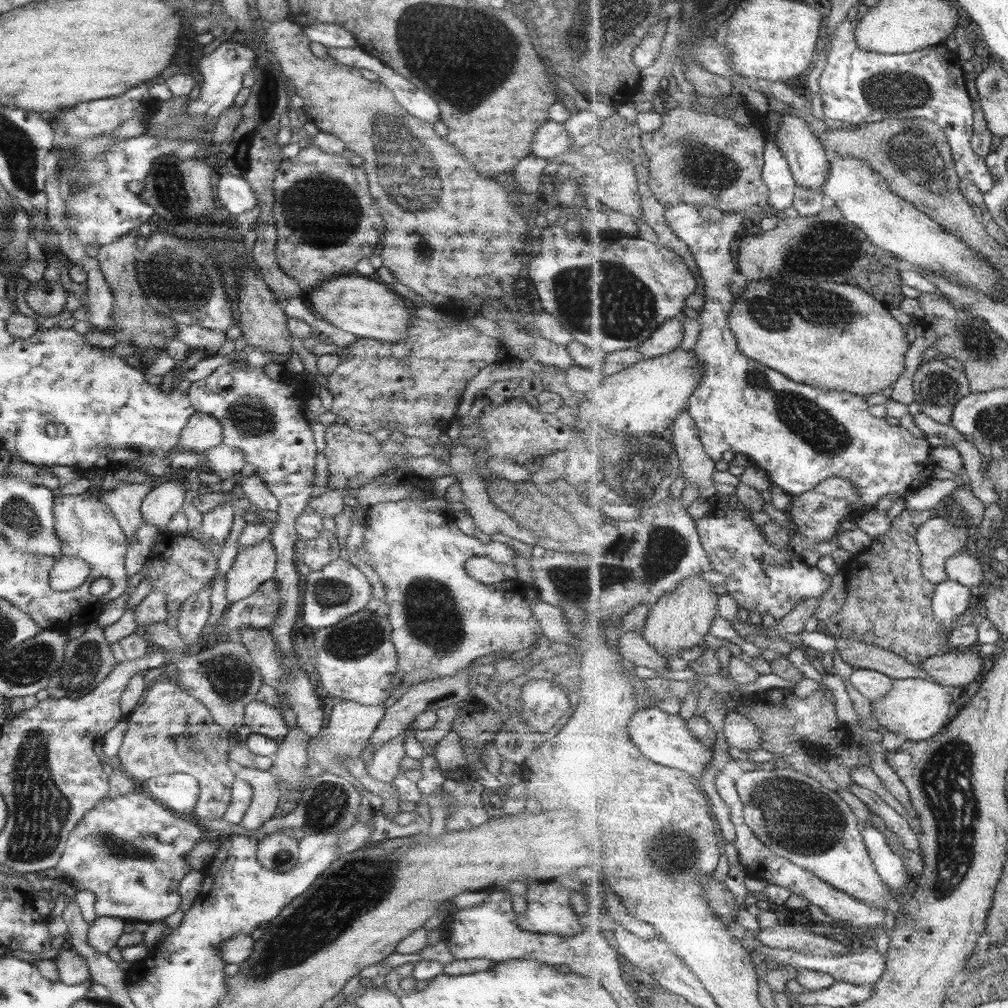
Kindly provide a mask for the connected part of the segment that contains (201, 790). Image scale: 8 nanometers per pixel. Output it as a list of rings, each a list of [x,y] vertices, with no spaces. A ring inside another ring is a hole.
[[[166,678],[161,680],[161,682],[157,682],[150,686],[147,691],[145,692],[145,696],[143,699],[140,699],[138,705],[126,714],[123,718],[126,724],[125,732],[123,733],[121,745],[118,748],[116,753],[117,760],[119,760],[119,769],[118,771],[124,773],[127,778],[131,778],[133,780],[137,780],[137,782],[141,782],[142,784],[151,777],[157,775],[166,775],[171,773],[183,773],[191,775],[195,780],[198,782],[198,798],[197,802],[195,802],[195,806],[192,810],[195,816],[199,816],[199,818],[207,818],[209,820],[213,820],[216,818],[221,818],[225,809],[230,801],[230,790],[231,790],[231,783],[234,779],[234,774],[232,770],[229,768],[228,765],[228,756],[226,755],[228,752],[229,747],[231,746],[231,742],[228,739],[228,732],[224,731],[217,723],[212,721],[210,717],[209,711],[203,706],[198,700],[195,700],[192,696],[189,696],[183,689],[179,689],[178,685],[167,680]]]

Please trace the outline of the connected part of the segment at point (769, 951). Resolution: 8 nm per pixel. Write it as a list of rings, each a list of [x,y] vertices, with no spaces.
[[[762,943],[761,946],[758,946],[755,950],[751,950],[750,954],[759,951],[761,952],[760,958],[766,960],[772,966],[787,966],[791,965],[799,968],[808,968],[809,970],[815,970],[817,972],[824,972],[825,974],[830,974],[834,976],[839,982],[849,982],[851,984],[856,984],[857,986],[863,986],[867,984],[875,984],[879,979],[883,978],[884,972],[886,971],[886,953],[878,952],[876,949],[868,948],[864,951],[857,953],[850,953],[843,956],[815,956],[814,954],[805,954],[793,949],[781,950],[780,948],[771,948]]]

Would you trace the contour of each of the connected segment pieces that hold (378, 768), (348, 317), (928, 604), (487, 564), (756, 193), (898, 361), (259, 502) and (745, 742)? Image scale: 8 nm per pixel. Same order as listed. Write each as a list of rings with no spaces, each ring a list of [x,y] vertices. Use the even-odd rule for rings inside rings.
[[[410,726],[373,750],[371,758],[364,761],[366,775],[377,782],[382,779],[390,780],[399,776],[402,771],[398,767],[398,762],[404,756],[402,738],[409,733],[413,735],[413,730]]]
[[[340,275],[325,281],[317,290],[310,291],[306,303],[310,310],[317,312],[327,324],[356,338],[389,344],[407,336],[407,306],[400,295],[383,282],[362,276]]]
[[[937,508],[929,511],[905,509],[894,519],[893,528],[889,532],[873,540],[866,550],[852,556],[852,559],[843,568],[847,593],[846,601],[838,613],[825,620],[828,633],[836,638],[873,644],[903,656],[905,660],[915,664],[921,664],[927,659],[941,656],[941,654],[949,654],[953,651],[951,644],[948,644],[950,632],[934,613],[932,601],[935,596],[936,585],[931,580],[927,580],[923,572],[922,552],[916,539],[921,527],[929,519],[936,517],[939,517]]]
[[[474,557],[464,563],[467,576],[480,584],[493,585],[495,583],[515,579],[513,564],[503,565],[484,557]]]
[[[687,106],[674,109],[662,108],[663,126],[655,132],[642,133],[642,145],[648,156],[649,185],[655,197],[663,206],[677,206],[684,202],[693,207],[714,206],[724,212],[724,216],[732,213],[744,214],[748,220],[758,219],[770,208],[771,192],[764,182],[764,152],[766,151],[766,135],[764,132],[763,114],[757,109],[748,107],[751,115],[749,125],[738,126],[731,117],[715,114],[701,114]]]
[[[772,276],[763,280],[752,280],[752,282],[743,284],[743,292],[739,298],[735,299],[734,308],[732,308],[730,316],[728,316],[729,326],[735,332],[738,343],[742,351],[751,358],[758,360],[774,368],[785,376],[791,377],[791,380],[809,384],[815,388],[825,388],[827,390],[843,390],[858,394],[859,396],[869,396],[883,392],[885,388],[894,386],[906,371],[907,353],[910,349],[909,340],[905,328],[899,320],[895,320],[889,312],[890,307],[878,297],[874,297],[870,292],[865,292],[862,288],[855,288],[851,284],[837,284],[837,282],[819,282],[819,280],[797,280],[797,278],[781,278],[780,276]]]
[[[240,474],[230,476],[235,483],[239,484],[245,498],[251,504],[251,510],[254,512],[276,512],[278,500],[269,492],[267,485],[257,476],[241,476]]]
[[[731,711],[724,718],[724,736],[730,746],[740,750],[757,750],[762,746],[762,730],[743,713]]]

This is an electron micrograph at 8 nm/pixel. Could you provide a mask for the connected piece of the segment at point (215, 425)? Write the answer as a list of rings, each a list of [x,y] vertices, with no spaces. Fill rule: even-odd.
[[[194,411],[178,434],[176,444],[179,443],[183,450],[201,454],[204,450],[221,443],[221,437],[222,428],[216,418]]]

